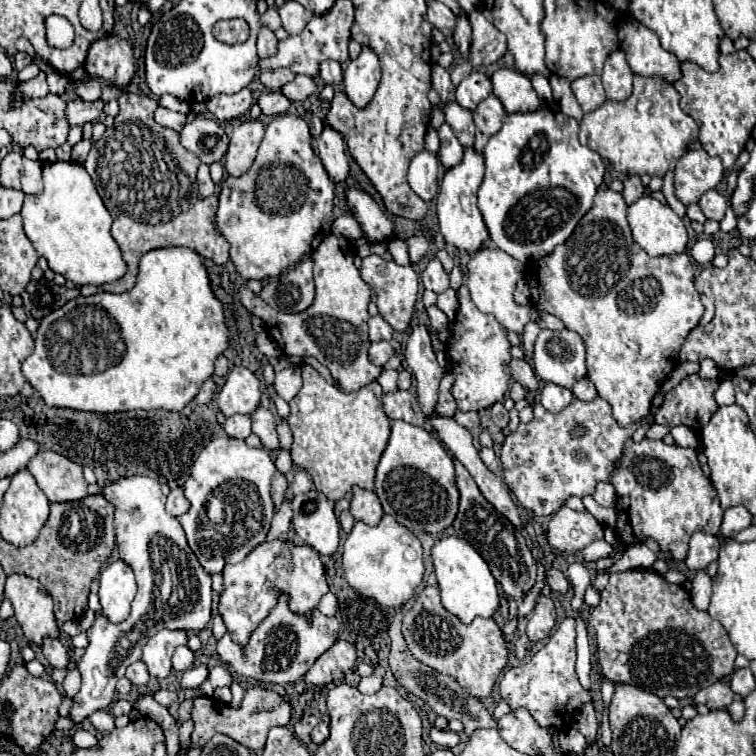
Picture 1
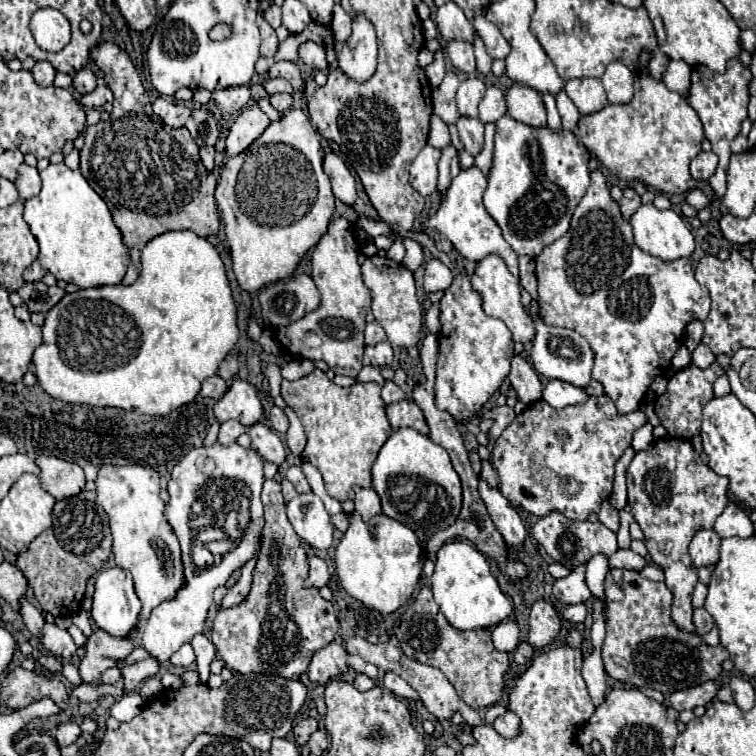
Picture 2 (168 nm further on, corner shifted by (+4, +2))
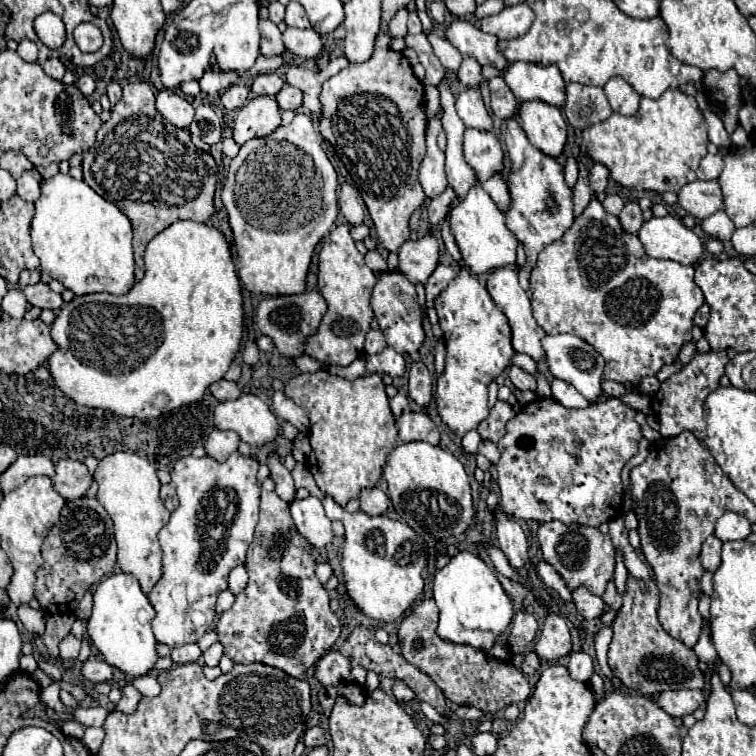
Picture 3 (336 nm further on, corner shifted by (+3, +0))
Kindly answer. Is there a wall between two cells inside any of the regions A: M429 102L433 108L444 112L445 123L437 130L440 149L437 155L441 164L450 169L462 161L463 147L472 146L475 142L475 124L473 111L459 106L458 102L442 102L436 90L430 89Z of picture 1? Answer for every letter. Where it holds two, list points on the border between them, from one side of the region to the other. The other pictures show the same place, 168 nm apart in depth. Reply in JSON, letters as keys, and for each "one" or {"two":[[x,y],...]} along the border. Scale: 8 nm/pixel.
{"A":{"two":[[444,123],[451,129],[454,137],[462,147]]}}

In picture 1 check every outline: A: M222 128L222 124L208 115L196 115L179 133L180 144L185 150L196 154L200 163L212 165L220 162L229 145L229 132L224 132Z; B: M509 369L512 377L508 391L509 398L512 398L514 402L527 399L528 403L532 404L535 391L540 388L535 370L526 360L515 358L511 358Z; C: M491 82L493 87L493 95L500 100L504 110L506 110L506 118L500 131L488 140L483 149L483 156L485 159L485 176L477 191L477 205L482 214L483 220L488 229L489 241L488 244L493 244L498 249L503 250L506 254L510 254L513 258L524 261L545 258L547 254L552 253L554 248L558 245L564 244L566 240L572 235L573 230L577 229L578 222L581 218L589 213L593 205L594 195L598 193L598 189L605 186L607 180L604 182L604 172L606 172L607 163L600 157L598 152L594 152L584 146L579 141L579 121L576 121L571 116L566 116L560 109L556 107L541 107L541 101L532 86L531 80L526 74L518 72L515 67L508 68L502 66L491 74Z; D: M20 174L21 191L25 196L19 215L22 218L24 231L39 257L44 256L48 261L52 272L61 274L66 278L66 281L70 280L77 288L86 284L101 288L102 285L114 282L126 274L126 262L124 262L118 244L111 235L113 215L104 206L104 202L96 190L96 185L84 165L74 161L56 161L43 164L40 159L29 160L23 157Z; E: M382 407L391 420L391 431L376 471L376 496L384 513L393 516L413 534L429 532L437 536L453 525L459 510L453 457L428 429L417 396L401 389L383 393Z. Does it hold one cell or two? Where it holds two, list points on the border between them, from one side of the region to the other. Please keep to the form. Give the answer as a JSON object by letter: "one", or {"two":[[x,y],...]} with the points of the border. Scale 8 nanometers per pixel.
{"A":"one","B":{"two":[[512,380],[519,381],[528,390],[527,398]]},"C":{"two":[[540,107],[523,111],[507,114]]},"D":{"two":[[44,164],[40,174],[42,179],[41,190],[38,193],[25,195]]},"E":{"two":[[391,421],[394,419],[404,419],[413,425],[426,426]]}}

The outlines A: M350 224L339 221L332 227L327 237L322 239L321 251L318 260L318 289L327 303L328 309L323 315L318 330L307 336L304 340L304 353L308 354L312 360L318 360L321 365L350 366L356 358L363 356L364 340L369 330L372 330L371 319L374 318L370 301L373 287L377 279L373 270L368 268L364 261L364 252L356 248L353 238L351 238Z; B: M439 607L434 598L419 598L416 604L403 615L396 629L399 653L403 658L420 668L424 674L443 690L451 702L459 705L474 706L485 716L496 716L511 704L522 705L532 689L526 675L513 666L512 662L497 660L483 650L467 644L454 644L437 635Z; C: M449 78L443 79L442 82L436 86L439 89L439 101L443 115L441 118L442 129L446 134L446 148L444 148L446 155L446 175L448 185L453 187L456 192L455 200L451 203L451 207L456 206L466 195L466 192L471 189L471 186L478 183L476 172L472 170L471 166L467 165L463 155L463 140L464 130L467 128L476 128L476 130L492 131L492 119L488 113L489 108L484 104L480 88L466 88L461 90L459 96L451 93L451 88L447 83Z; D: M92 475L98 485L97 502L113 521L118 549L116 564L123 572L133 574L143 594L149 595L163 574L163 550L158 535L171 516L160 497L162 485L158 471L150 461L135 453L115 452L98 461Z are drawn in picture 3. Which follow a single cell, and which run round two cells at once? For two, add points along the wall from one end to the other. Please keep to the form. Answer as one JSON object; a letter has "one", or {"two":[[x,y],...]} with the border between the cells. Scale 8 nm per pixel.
{"A":"one","B":"one","C":{"two":[[456,98],[454,108],[458,117],[466,126]]},"D":"one"}

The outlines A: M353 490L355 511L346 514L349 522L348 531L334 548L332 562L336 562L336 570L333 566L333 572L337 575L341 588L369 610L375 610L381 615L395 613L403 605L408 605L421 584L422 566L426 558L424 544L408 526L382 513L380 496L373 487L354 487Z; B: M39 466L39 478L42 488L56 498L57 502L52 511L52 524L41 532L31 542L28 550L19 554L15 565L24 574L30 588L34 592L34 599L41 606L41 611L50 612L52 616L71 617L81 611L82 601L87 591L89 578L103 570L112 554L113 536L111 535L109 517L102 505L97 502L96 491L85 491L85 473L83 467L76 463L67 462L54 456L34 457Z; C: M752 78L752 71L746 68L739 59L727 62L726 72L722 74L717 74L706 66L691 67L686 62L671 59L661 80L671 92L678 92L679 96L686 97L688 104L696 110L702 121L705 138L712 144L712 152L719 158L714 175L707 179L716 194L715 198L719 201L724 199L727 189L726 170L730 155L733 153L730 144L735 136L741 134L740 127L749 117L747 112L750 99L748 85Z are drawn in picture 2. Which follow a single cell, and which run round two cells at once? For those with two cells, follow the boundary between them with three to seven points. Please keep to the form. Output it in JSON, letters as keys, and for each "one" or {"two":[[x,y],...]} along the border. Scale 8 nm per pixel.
{"A":{"two":[[355,510],[365,520],[381,513]]},"B":{"two":[[84,491],[79,491],[70,497],[64,497],[57,501]]},"C":{"two":[[693,67],[690,73],[686,97]]}}

